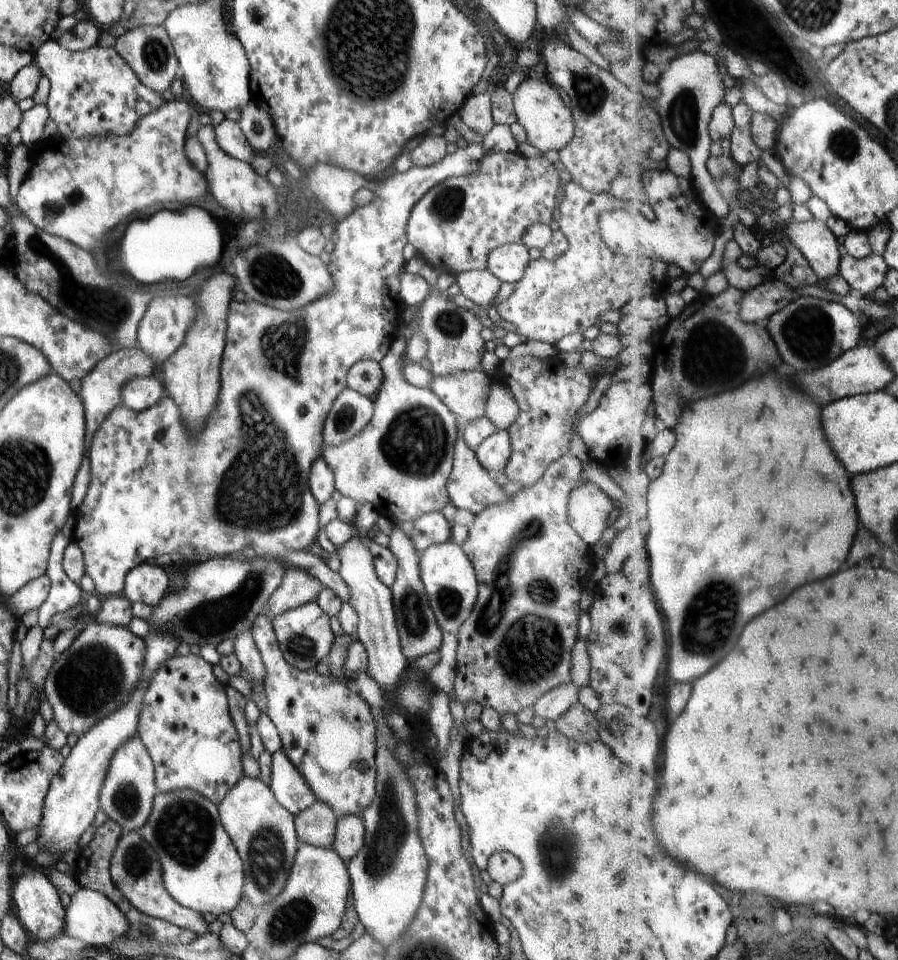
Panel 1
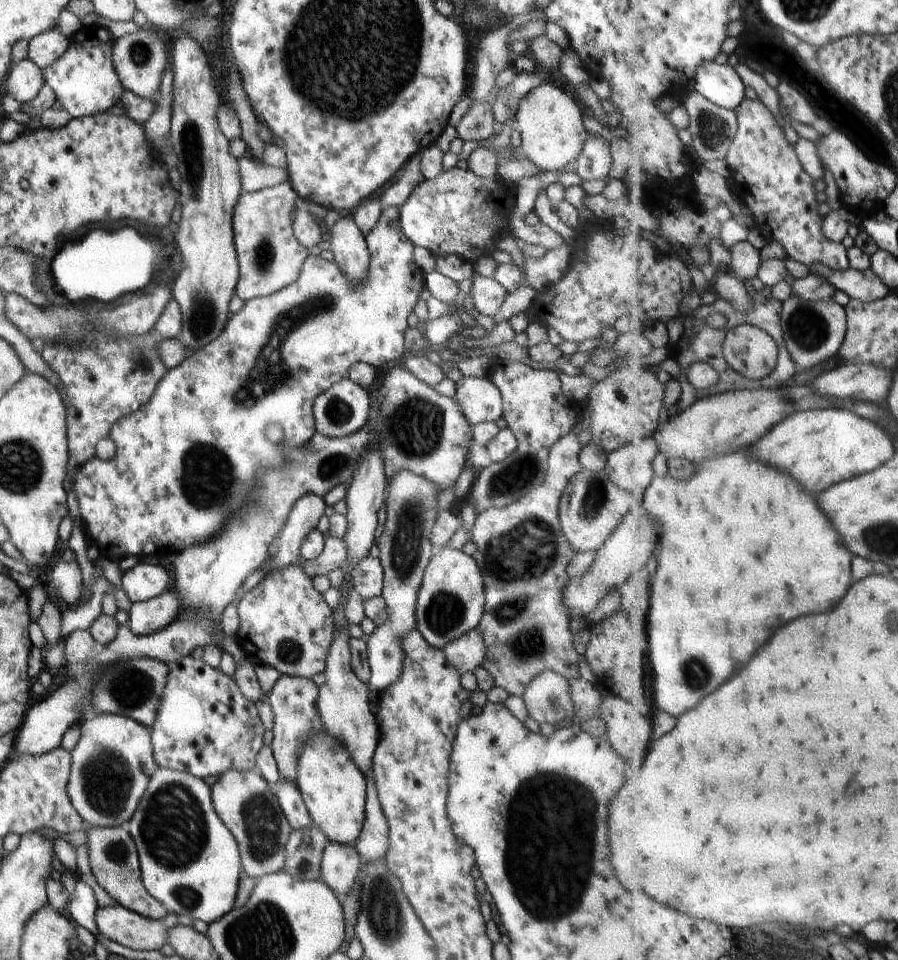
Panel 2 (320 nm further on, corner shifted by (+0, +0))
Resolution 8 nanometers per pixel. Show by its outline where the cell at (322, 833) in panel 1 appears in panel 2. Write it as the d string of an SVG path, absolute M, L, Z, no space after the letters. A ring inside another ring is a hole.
M313 824L310 828L292 830L284 845L283 870L296 879L312 881L321 876L321 858L328 844L324 833Z

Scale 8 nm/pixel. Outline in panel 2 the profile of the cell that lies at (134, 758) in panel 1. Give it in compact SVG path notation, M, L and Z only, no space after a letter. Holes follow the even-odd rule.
M98 713L90 720L82 720L79 731L81 735L70 752L70 802L86 824L120 827L136 812L152 773L159 767L153 757L150 730L124 715Z

